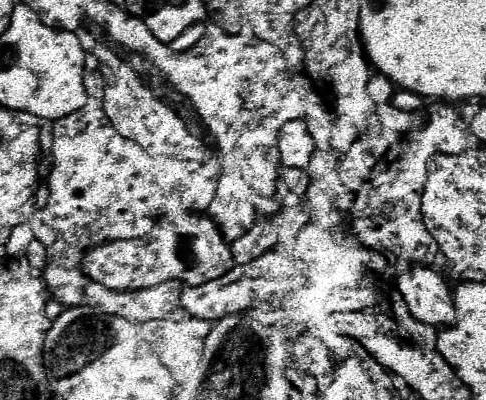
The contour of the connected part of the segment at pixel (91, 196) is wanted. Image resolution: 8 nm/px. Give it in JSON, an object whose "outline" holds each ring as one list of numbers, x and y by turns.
{"outline":[[95,88,89,92,89,102,85,108,53,120,53,136,55,136,53,152,51,152,53,168,51,168,51,174,47,176,51,198,43,210,33,212,29,218,35,238,39,238,47,250,45,280,49,284,49,292,67,306,75,306,75,304,99,306,103,308,103,312,121,316,131,324,143,324,149,320,159,320,159,318,167,318,173,322,189,318,189,314,179,306,179,300,177,300,177,292,181,286,179,280,169,280,159,286,151,286,137,292,117,292,117,290,97,284,95,280,91,280,79,270,81,252,87,248,87,244,107,242,115,238,145,236,150,232,150,227,147,227,148,221,151,224,155,218,181,214,185,210,207,210,217,188,217,174,205,162,181,160,177,156,149,156,135,140,119,136,113,130,107,116,103,114,101,102,103,102,103,90]]}

